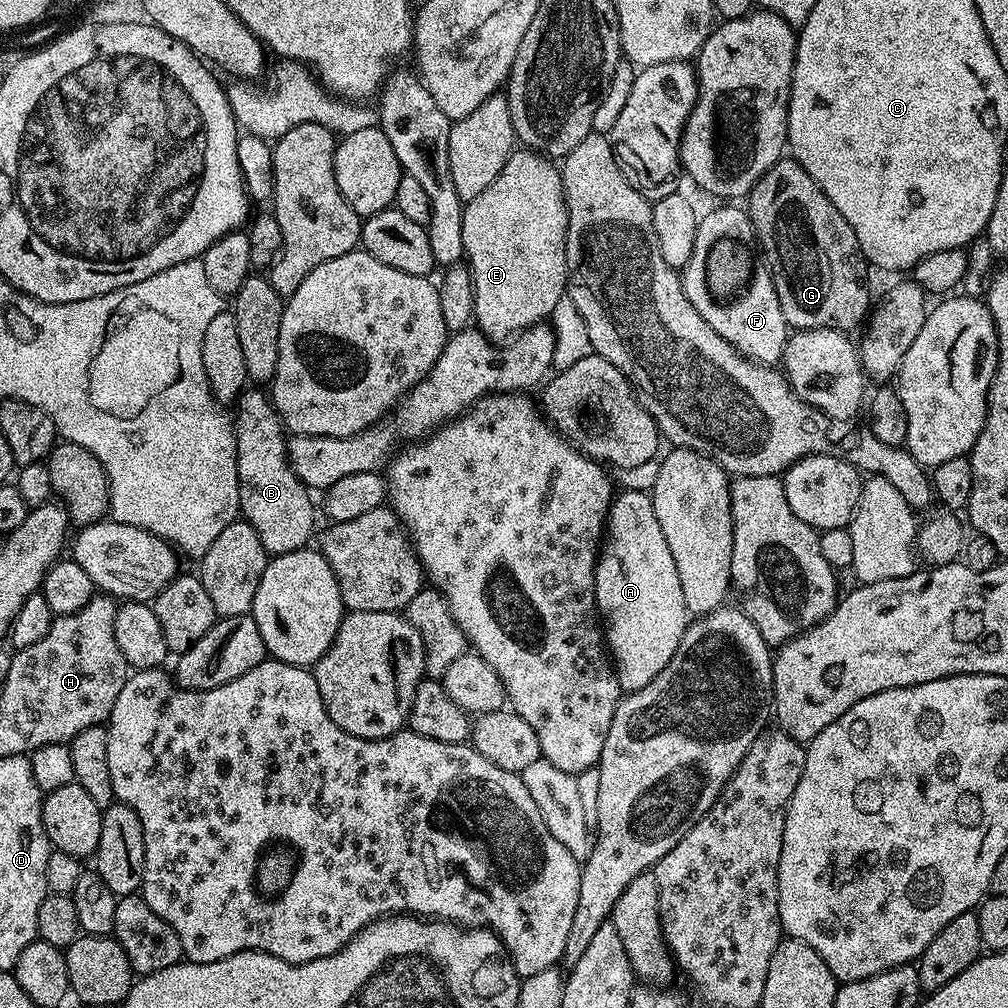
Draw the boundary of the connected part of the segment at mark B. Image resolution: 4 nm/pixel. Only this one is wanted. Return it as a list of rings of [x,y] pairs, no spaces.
[[[251,390],[245,391],[241,395],[238,401],[238,407],[240,407],[240,413],[235,413],[234,416],[234,427],[236,429],[236,465],[238,466],[238,482],[240,483],[240,510],[243,516],[243,519],[248,522],[250,526],[257,531],[259,541],[262,542],[262,546],[265,547],[265,550],[269,557],[281,556],[282,554],[290,554],[294,550],[305,547],[309,543],[308,540],[312,536],[312,531],[316,528],[316,512],[318,516],[318,508],[312,505],[312,500],[310,497],[310,490],[305,486],[300,479],[295,476],[292,472],[292,467],[288,465],[288,458],[286,455],[286,429],[280,419],[280,415],[276,413],[275,408],[272,407],[271,399],[267,395],[264,396],[263,391],[252,390],[256,392],[251,392]]]

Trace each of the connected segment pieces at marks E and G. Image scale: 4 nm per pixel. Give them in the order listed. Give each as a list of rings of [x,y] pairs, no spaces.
[[[516,150],[502,166],[502,174],[478,194],[478,198],[464,204],[462,242],[466,267],[472,273],[474,286],[475,327],[493,342],[507,342],[535,324],[549,319],[566,294],[568,267],[566,266],[566,230],[568,211],[564,201],[564,183],[560,169],[549,157],[531,150]]]
[[[782,158],[752,187],[746,197],[746,211],[752,219],[756,231],[756,242],[767,264],[774,290],[778,294],[778,302],[782,306],[784,321],[789,329],[802,328],[835,328],[849,330],[865,323],[870,312],[868,304],[868,288],[864,285],[864,268],[866,261],[860,252],[858,238],[854,238],[854,230],[850,230],[850,222],[838,214],[838,206],[826,198],[826,194],[802,170],[798,161]]]

